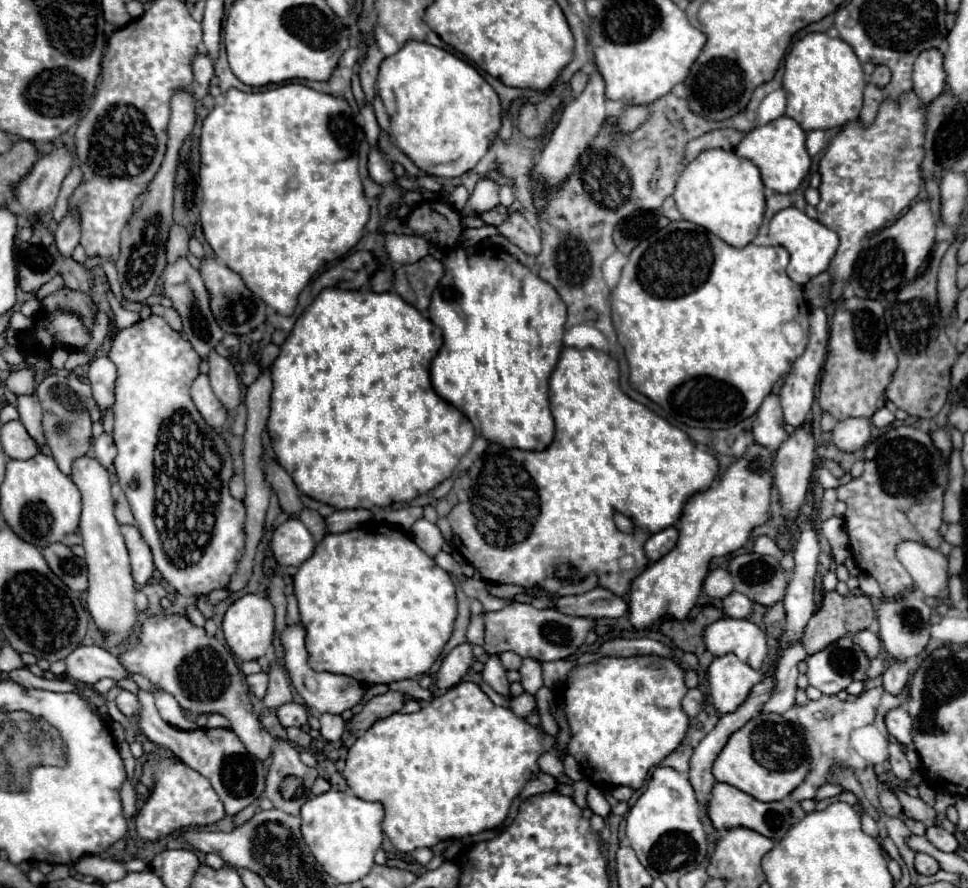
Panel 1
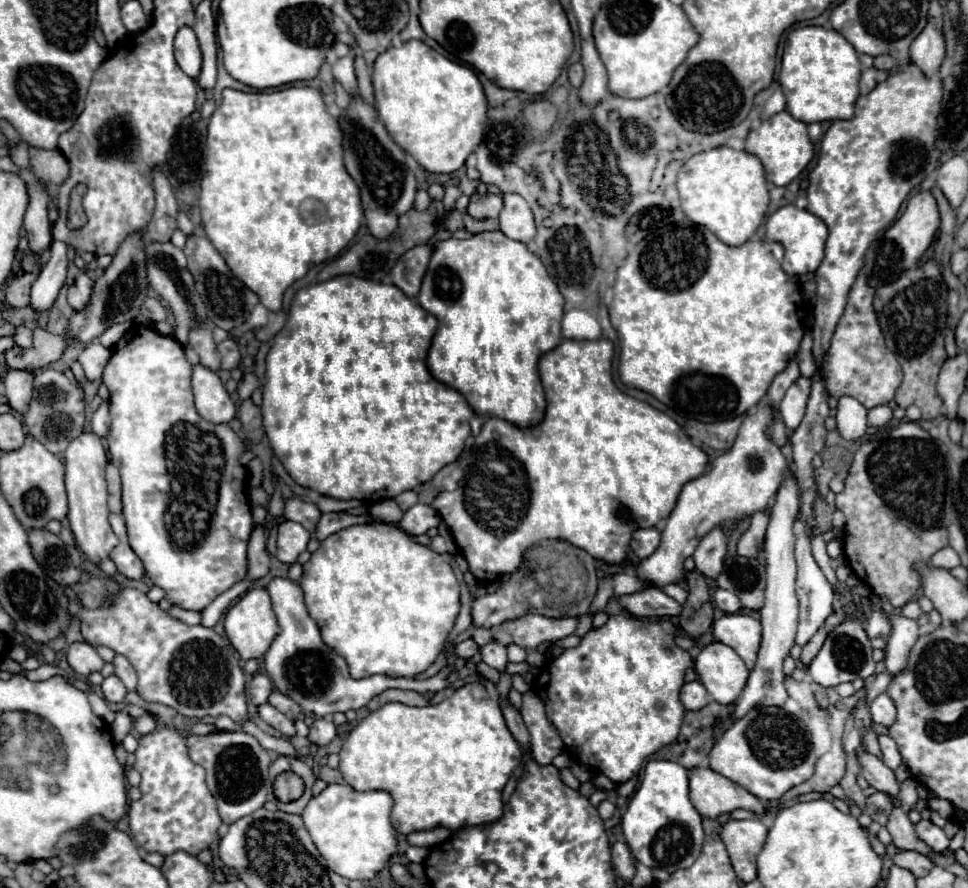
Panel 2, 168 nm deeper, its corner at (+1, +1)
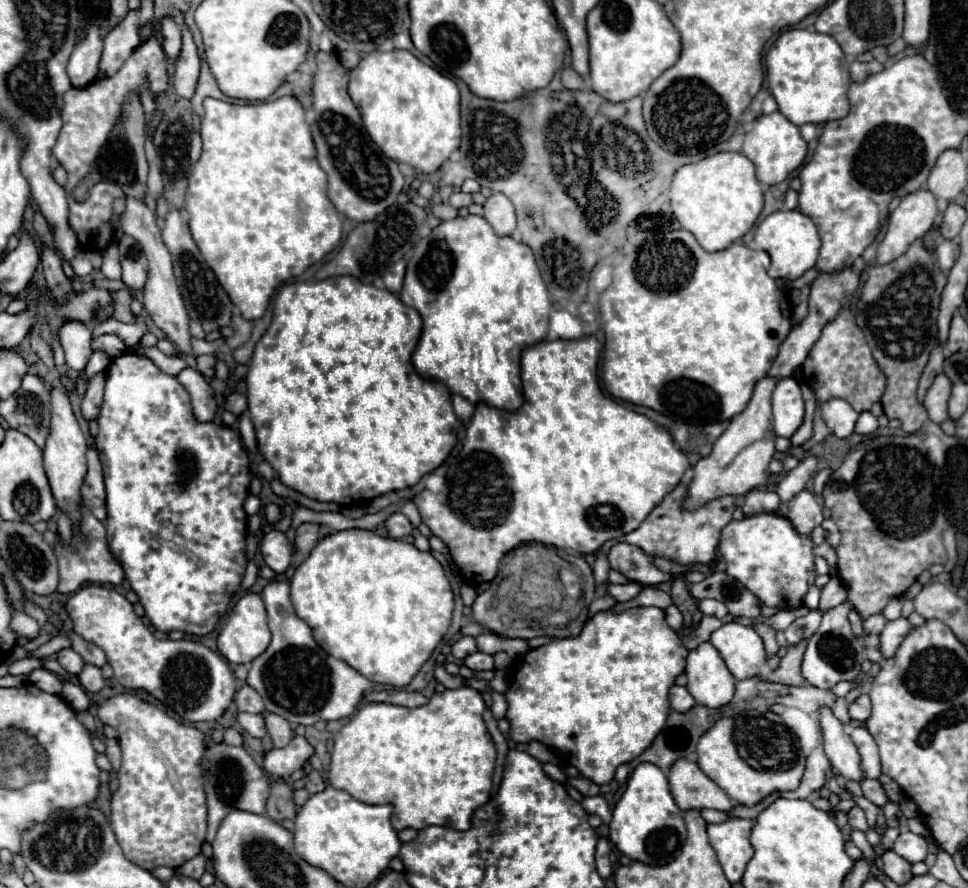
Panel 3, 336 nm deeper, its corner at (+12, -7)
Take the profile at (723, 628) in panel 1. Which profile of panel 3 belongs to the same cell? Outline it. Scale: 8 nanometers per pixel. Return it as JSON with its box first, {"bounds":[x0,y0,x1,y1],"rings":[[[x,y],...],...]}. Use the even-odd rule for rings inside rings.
{"bounds":[709,622,765,680],"rings":[[[727,622],[711,634],[709,640],[725,660],[729,672],[737,680],[745,680],[759,674],[765,662],[765,648],[761,636],[739,622]]]}

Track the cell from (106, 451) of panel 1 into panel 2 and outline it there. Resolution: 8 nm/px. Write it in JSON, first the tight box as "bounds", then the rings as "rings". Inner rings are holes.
{"bounds":[92,402,110,438],"rings":[[[102,402],[98,410],[92,414],[92,432],[104,438],[110,428],[110,412],[108,412],[108,402]]]}

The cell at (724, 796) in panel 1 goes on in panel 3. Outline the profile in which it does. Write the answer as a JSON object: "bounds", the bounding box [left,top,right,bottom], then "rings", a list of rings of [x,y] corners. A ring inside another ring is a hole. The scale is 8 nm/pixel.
{"bounds":[669,760,735,812],"rings":[[[677,760],[669,768],[669,784],[673,800],[681,810],[721,810],[729,812],[735,802],[691,760]]]}

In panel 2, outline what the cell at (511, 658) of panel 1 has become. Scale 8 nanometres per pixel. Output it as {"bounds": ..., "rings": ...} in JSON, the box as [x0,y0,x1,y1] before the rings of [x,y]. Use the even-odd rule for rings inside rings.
{"bounds":[480,642,508,672],"rings":[[[488,642],[488,644],[484,644],[484,646],[480,648],[480,656],[482,656],[482,660],[484,660],[488,666],[496,668],[498,672],[504,672],[504,668],[506,668],[506,664],[508,664],[506,646],[500,646],[498,642]]]}

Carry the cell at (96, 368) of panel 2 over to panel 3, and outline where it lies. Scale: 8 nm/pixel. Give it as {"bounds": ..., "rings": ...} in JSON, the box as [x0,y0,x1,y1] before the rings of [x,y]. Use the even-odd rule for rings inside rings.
{"bounds":[59,322,93,372],"rings":[[[65,322],[59,330],[59,342],[65,350],[67,366],[75,372],[83,372],[85,364],[89,362],[93,348],[91,348],[91,328],[81,322]]]}

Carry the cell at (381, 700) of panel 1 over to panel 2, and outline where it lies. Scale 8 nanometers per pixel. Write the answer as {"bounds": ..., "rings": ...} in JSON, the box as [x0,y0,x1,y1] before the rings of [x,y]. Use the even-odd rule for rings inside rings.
{"bounds":[368,690,430,710],"rings":[[[384,690],[382,694],[378,694],[376,698],[372,698],[368,702],[368,710],[378,710],[380,706],[384,706],[388,702],[402,702],[408,706],[426,706],[426,704],[430,704],[430,698],[426,698],[414,690]]]}

